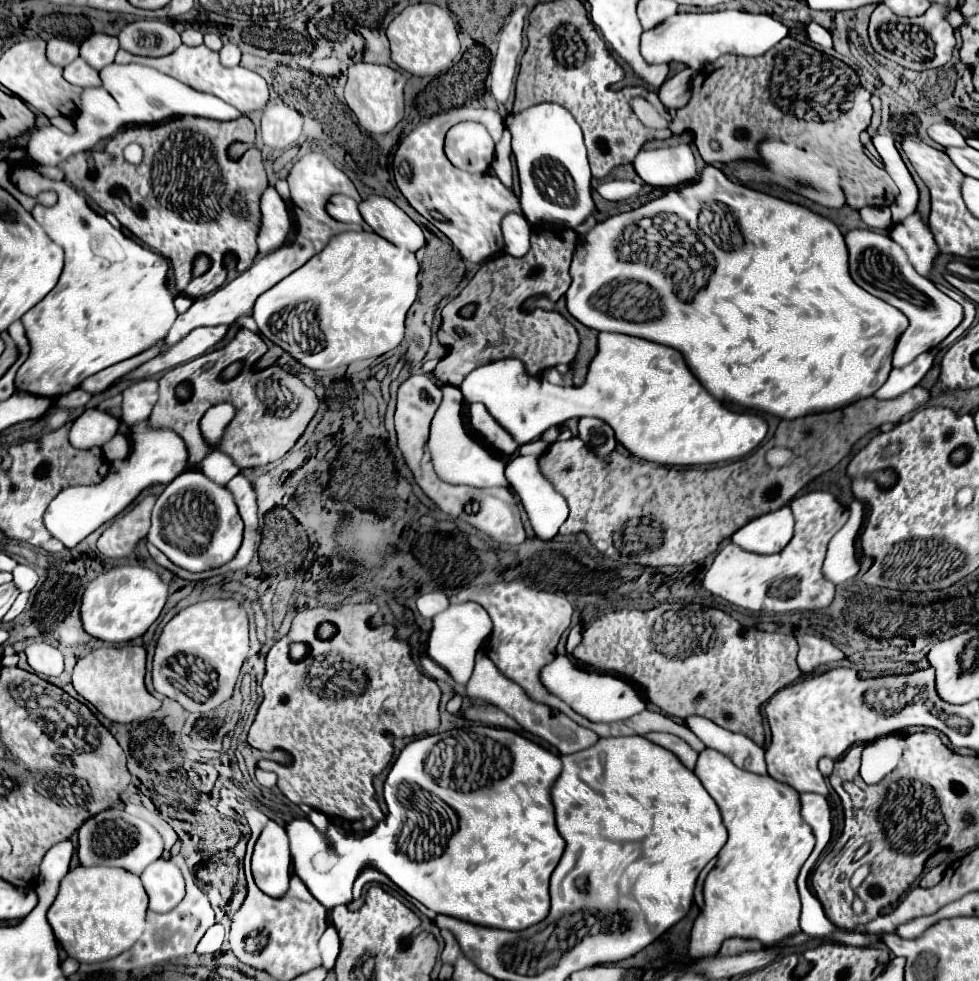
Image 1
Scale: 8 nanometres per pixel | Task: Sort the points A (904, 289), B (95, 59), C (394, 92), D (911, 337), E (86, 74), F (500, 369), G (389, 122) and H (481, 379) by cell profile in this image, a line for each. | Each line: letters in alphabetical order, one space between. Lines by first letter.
A D
B
C G
E
F H

